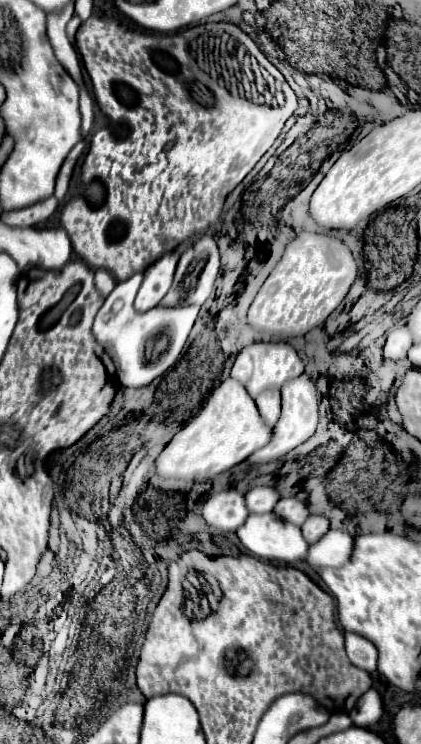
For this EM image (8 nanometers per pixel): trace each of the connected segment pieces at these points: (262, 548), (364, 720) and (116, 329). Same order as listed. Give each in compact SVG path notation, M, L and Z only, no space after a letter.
M272 513L250 515L236 533L252 555L266 561L294 565L308 553L308 543L304 541L300 527L282 521Z
M370 687L356 703L356 707L350 711L350 719L358 727L372 727L384 717L384 705L374 687Z
M137 273L126 283L118 283L116 289L104 301L104 305L100 307L92 327L96 341L112 357L116 365L118 383L122 387L150 385L156 377L164 375L170 367L174 367L176 361L180 359L180 353L188 341L188 335L200 311L200 307L164 309L158 305L148 313L138 313L133 304L142 281L143 273Z

